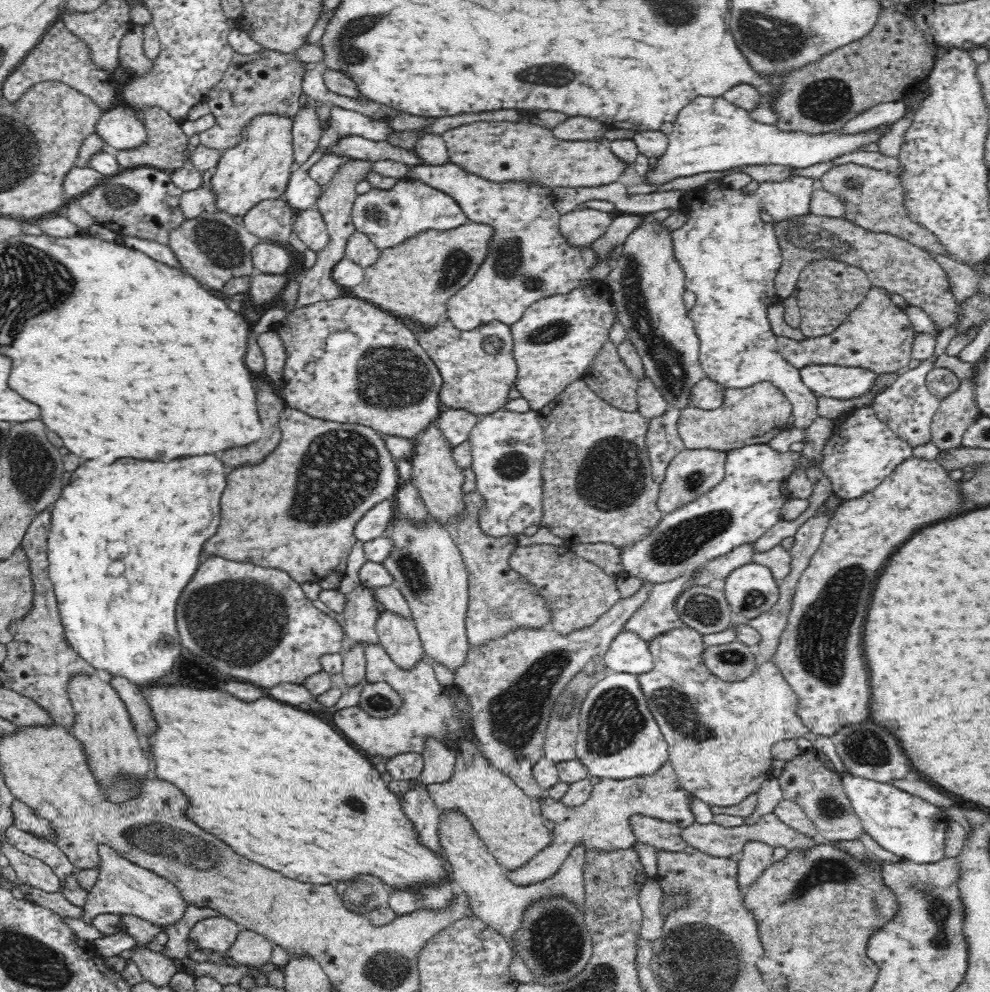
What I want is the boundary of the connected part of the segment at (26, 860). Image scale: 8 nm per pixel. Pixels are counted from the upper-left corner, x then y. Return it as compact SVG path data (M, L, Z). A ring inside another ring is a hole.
M7 841L1 844L1 852L8 858L16 878L24 885L30 885L46 892L60 891L60 881L52 868L40 859L24 854Z

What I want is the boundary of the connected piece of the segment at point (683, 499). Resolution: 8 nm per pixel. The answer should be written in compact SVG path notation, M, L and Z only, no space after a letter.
M684 449L679 452L667 466L664 481L660 484L657 508L660 513L672 513L683 504L692 503L696 498L700 499L715 488L725 476L726 453L709 449Z

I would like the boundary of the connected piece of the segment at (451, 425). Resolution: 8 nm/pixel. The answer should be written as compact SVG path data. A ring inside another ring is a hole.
M445 407L436 418L437 426L442 431L444 438L453 447L469 440L469 434L478 421L476 414L469 410Z

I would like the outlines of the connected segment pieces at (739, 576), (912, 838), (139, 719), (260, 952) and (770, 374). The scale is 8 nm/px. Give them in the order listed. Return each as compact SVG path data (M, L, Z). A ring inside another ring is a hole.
M748 563L736 567L726 578L725 597L737 620L758 618L778 600L778 584L768 567Z
M842 772L841 783L850 799L853 809L860 817L863 829L868 832L884 850L901 859L912 862L935 863L946 856L946 828L950 820L934 804L918 798L891 784L863 779Z
M111 674L109 683L117 690L119 697L124 701L133 720L133 725L139 733L140 740L144 743L146 736L156 728L156 724L154 724L152 715L150 715L150 707L148 707L144 693L142 693L142 688L132 684L127 678L115 674Z
M243 929L226 953L237 964L259 967L272 963L273 948L273 942L264 935Z
M794 175L778 182L758 182L758 187L752 192L725 185L711 187L710 190L703 187L692 188L686 190L686 194L682 196L681 210L684 210L686 222L680 228L670 231L672 253L685 274L685 290L696 295L695 305L688 314L700 339L699 362L705 376L721 384L724 389L748 388L766 381L785 394L793 406L791 416L794 428L790 432L784 430L776 434L766 445L778 453L783 453L789 451L788 448L793 442L804 442L805 447L801 454L808 460L808 468L805 471L812 484L816 484L824 476L823 448L834 428L834 420L818 414L816 393L802 382L799 369L780 354L777 336L770 328L767 308L781 300L774 286L782 255L772 227L773 222L764 223L760 215L765 211L775 222L786 220L790 216L804 216L810 212L810 198L816 187L816 180Z

